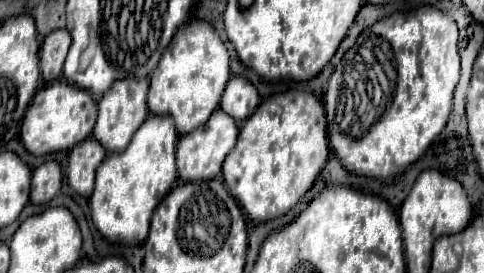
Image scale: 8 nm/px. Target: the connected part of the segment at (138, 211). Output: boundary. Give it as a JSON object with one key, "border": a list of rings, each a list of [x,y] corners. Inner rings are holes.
{"border":[[[150,115],[122,153],[108,153],[96,171],[96,187],[90,195],[92,223],[108,243],[140,245],[148,237],[150,217],[156,205],[174,187],[178,171],[174,161],[178,135],[168,115]]]}

